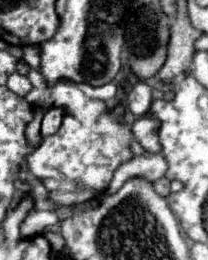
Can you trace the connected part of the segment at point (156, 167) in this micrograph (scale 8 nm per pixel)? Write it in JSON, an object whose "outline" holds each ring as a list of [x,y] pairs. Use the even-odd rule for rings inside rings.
{"outline":[[[160,154],[134,156],[130,162],[122,164],[116,170],[116,174],[108,186],[108,194],[114,194],[124,182],[128,182],[132,178],[144,178],[148,182],[156,182],[166,174],[166,168],[168,168],[168,164]]]}

